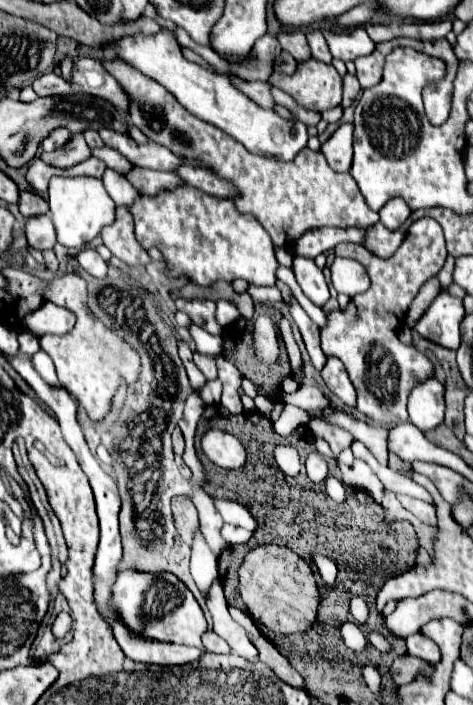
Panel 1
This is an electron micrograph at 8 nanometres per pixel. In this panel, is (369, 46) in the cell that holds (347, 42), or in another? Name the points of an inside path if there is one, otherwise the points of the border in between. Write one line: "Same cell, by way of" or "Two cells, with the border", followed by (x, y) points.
Same cell, by way of (358, 44)

